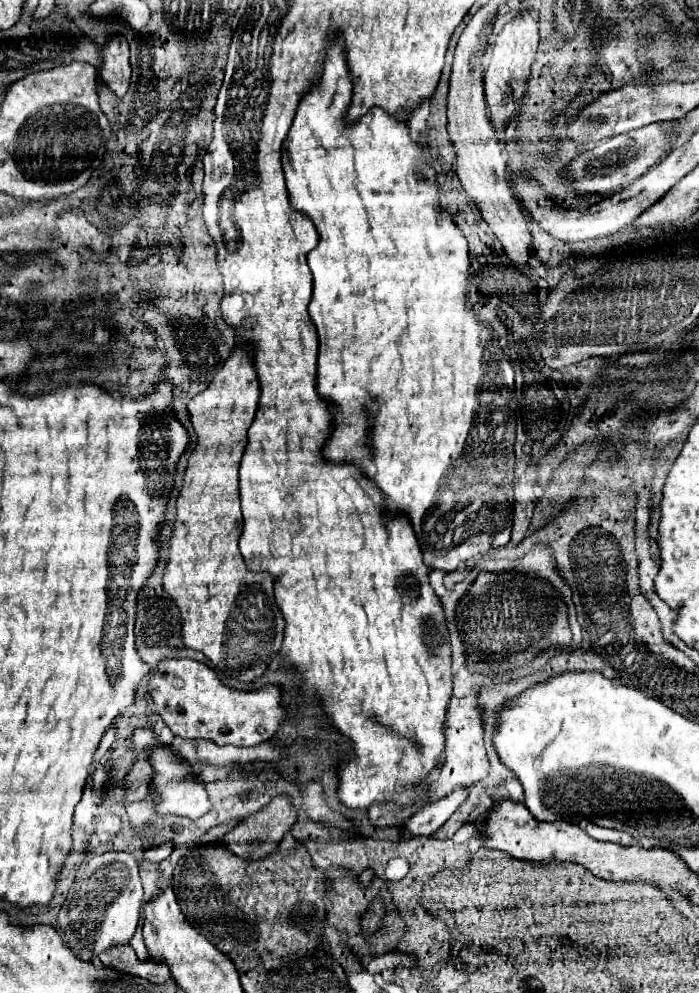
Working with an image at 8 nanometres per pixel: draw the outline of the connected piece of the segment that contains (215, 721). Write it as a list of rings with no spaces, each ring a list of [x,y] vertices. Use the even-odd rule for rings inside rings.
[[[165,659],[151,675],[149,695],[155,701],[155,711],[163,717],[167,727],[187,739],[213,739],[219,745],[257,745],[271,739],[281,723],[285,723],[287,709],[281,701],[283,689],[279,685],[263,685],[255,691],[239,691],[219,681],[215,669],[193,659]]]

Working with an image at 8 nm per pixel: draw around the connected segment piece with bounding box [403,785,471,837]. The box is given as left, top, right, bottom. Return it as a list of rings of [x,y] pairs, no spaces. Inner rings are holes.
[[[455,787],[449,795],[445,795],[443,799],[425,805],[423,809],[419,809],[405,827],[405,837],[413,837],[413,835],[433,835],[439,827],[443,827],[443,823],[467,801],[469,797],[469,787]]]

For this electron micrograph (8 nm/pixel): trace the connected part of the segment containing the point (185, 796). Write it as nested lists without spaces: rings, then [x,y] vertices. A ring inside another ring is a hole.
[[[137,729],[133,733],[133,747],[135,749],[151,749],[153,747],[153,769],[155,769],[155,781],[151,785],[151,795],[157,795],[157,811],[163,815],[185,815],[189,819],[199,819],[201,815],[205,815],[211,809],[211,803],[207,799],[207,791],[203,787],[203,783],[199,781],[199,777],[195,777],[189,769],[187,763],[179,761],[177,757],[173,757],[167,749],[161,747],[161,743],[153,737],[153,733],[149,729]]]

